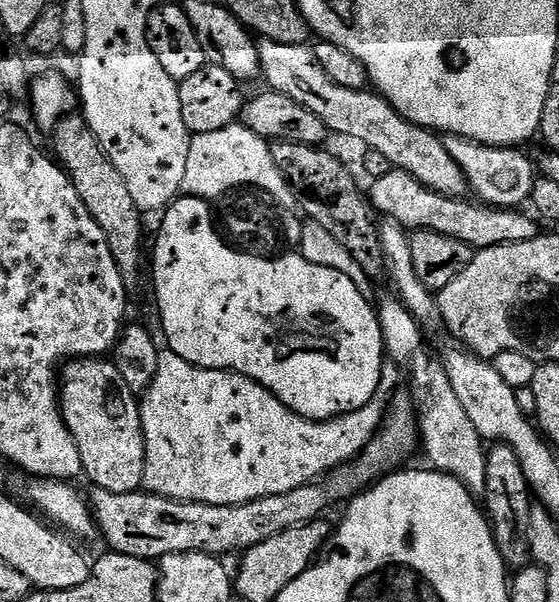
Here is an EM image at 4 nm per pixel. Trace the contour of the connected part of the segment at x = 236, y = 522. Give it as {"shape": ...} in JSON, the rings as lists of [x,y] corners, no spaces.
{"shape":[[[408,395],[392,397],[388,405],[385,418],[367,447],[361,451],[360,456],[353,457],[348,464],[340,464],[324,477],[323,482],[304,484],[301,488],[287,490],[287,494],[271,494],[267,498],[252,500],[246,504],[228,504],[227,506],[211,506],[199,502],[186,500],[172,500],[166,496],[157,496],[154,492],[132,492],[131,494],[111,494],[111,490],[93,488],[87,503],[93,514],[93,521],[97,523],[100,539],[109,543],[108,547],[119,554],[131,554],[135,558],[160,561],[167,554],[183,554],[184,552],[202,552],[208,556],[225,558],[228,552],[240,553],[251,546],[259,546],[259,542],[267,542],[267,538],[275,538],[275,534],[283,534],[283,530],[295,530],[295,526],[303,526],[312,520],[322,519],[325,507],[329,500],[342,500],[348,502],[359,492],[377,483],[382,476],[396,472],[401,464],[413,451],[419,448],[419,425],[415,405]]]}

